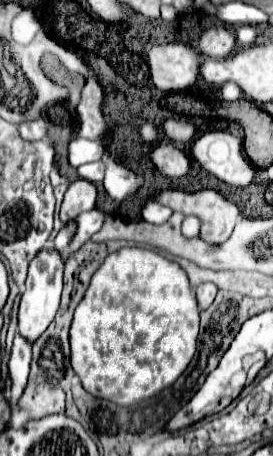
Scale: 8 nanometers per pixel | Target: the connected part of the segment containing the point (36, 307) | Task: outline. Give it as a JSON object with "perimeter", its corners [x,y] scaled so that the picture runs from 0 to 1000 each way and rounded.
{"perimeter":[[[194,544],[150,548],[150,557],[136,557],[136,566],[106,583],[99,636],[84,640],[77,667],[70,667],[70,719],[62,719],[62,728],[106,754],[121,754],[172,724],[172,715],[194,706],[194,693],[216,675],[223,632],[231,632],[231,570],[223,570],[223,557]]]}

